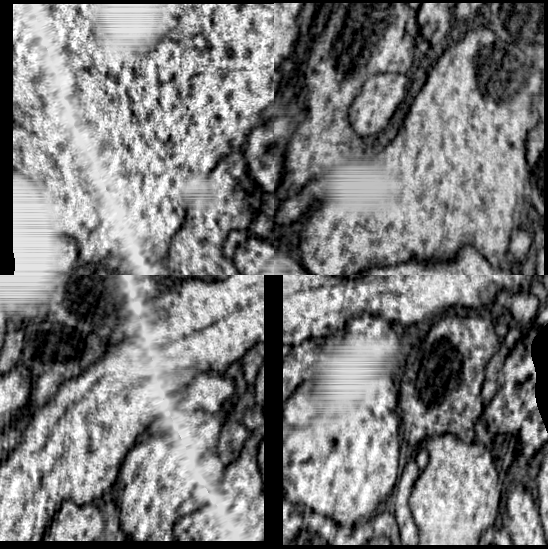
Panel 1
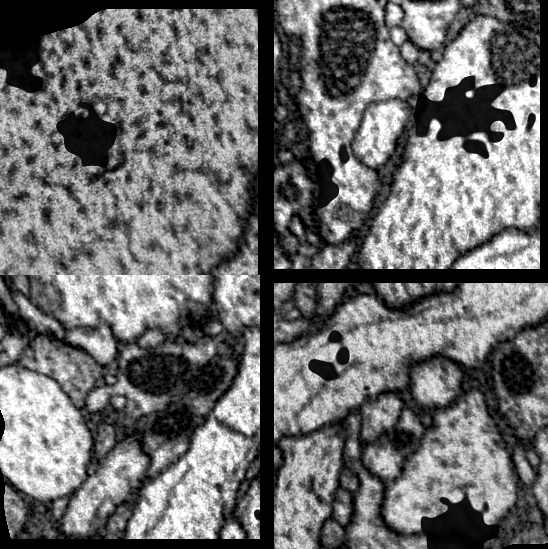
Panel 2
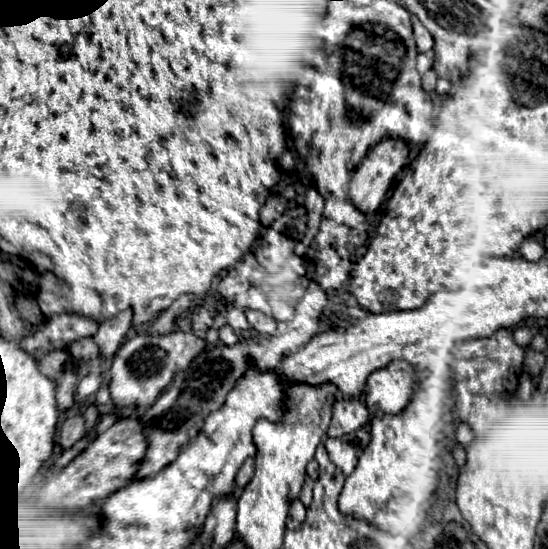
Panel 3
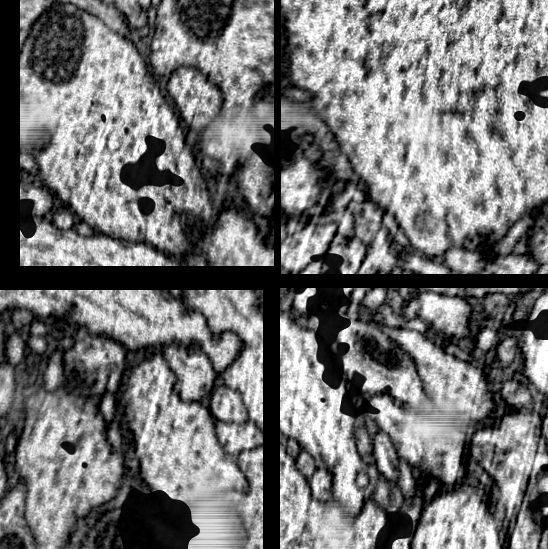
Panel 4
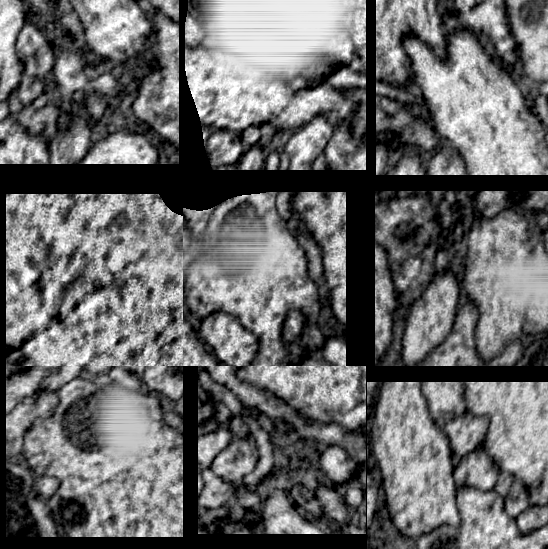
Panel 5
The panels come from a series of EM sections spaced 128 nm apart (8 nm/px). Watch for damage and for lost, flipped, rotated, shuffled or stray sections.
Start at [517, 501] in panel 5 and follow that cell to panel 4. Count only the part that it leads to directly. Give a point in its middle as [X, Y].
[305, 465]

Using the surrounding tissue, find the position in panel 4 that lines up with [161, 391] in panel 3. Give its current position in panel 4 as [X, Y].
[430, 350]

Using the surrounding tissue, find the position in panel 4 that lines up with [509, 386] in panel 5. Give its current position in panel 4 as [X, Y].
[255, 355]

